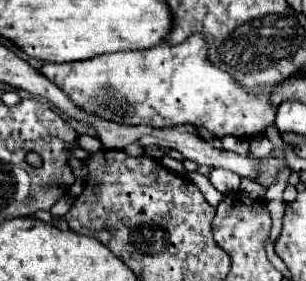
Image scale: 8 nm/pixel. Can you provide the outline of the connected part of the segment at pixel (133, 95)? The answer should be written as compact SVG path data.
M193 34L183 44L177 46L163 42L149 50L101 54L81 62L65 62L65 64L45 62L41 74L49 78L53 84L57 84L77 106L93 114L99 114L107 120L113 120L117 124L129 126L147 124L151 128L173 128L179 124L193 124L207 128L209 132L213 132L215 138L223 138L229 134L237 138L255 138L257 134L263 134L265 128L275 122L277 108L271 102L271 94L277 90L279 84L261 88L261 92L245 92L245 88L241 88L241 84L237 84L227 72L221 72L219 68L209 64L207 50L209 48L205 44L205 36Z

